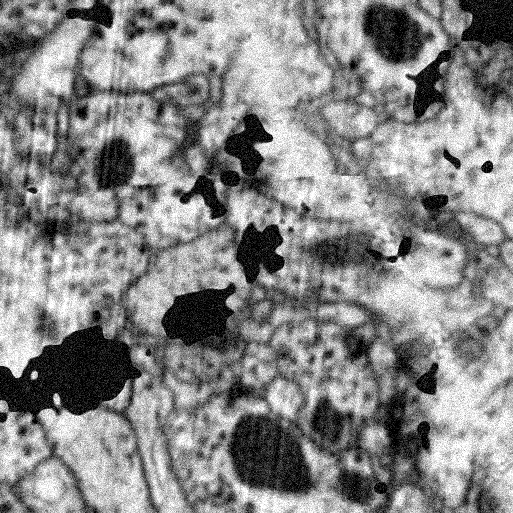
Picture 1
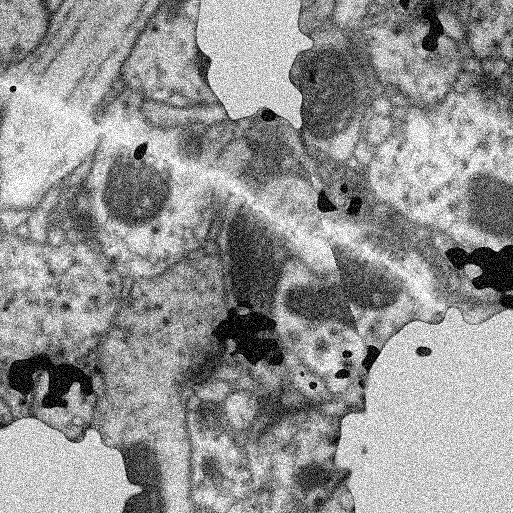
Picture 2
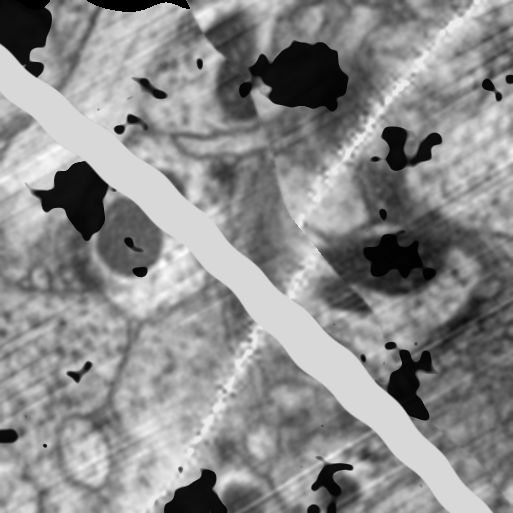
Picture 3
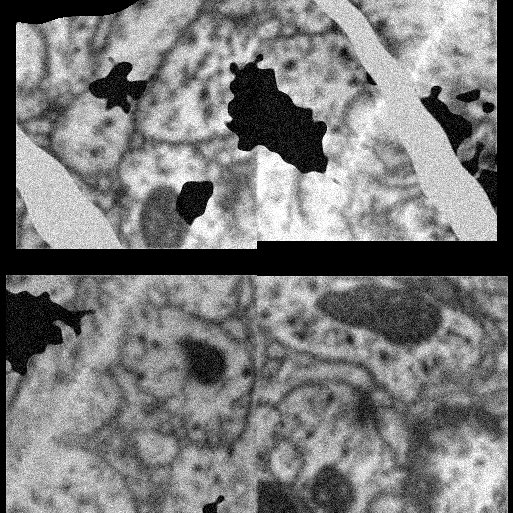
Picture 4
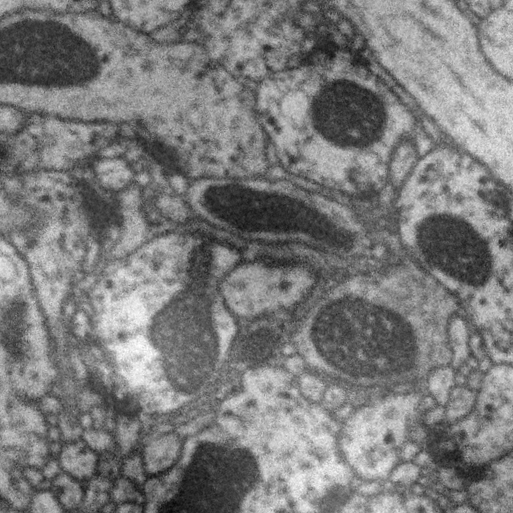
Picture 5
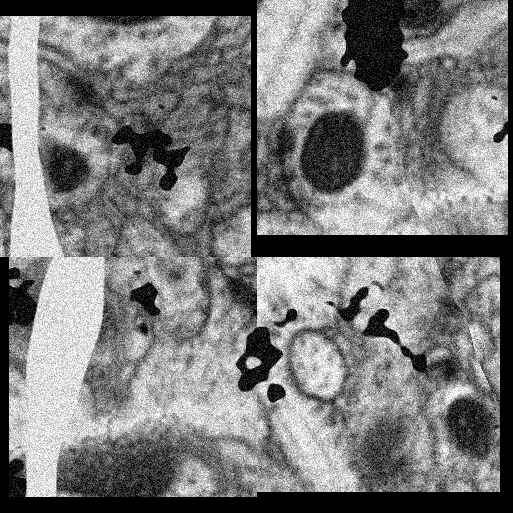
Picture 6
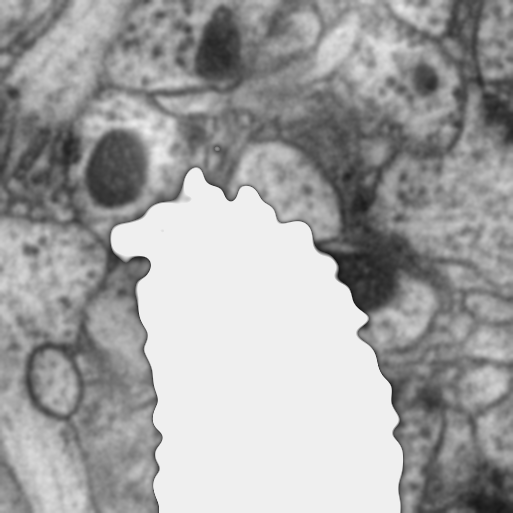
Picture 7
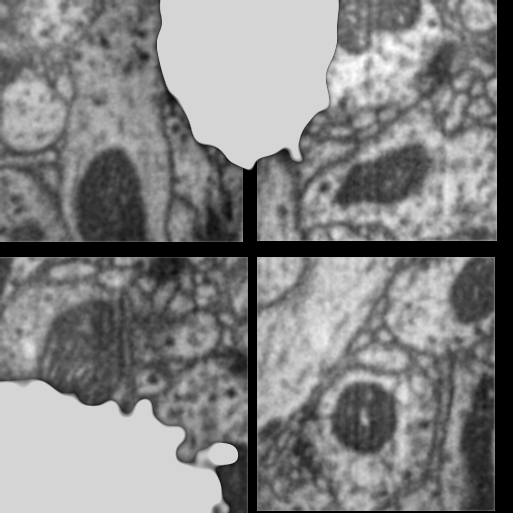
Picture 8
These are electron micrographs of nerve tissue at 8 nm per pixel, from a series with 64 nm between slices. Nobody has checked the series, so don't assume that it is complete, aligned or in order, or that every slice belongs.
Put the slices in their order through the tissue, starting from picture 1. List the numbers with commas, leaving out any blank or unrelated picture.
1, 4, 7, 6, 3, 2, 5, 8

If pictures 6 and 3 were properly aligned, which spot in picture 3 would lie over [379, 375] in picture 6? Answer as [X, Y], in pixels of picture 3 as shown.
[143, 471]

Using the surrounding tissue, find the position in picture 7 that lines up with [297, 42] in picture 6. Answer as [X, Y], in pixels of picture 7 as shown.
[90, 55]

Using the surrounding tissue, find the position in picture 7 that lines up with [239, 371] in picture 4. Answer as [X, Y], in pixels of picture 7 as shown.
[449, 89]

